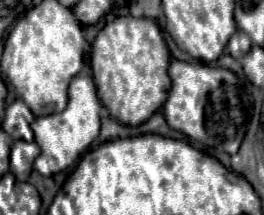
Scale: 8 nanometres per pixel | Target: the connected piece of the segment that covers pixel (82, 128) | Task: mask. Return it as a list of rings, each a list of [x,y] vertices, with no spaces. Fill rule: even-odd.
[[[76,75],[68,87],[68,105],[62,113],[48,117],[36,117],[30,125],[34,139],[40,145],[40,155],[36,158],[33,169],[43,176],[51,176],[74,165],[74,161],[90,147],[100,131],[100,99],[96,95],[96,85],[92,77]]]

